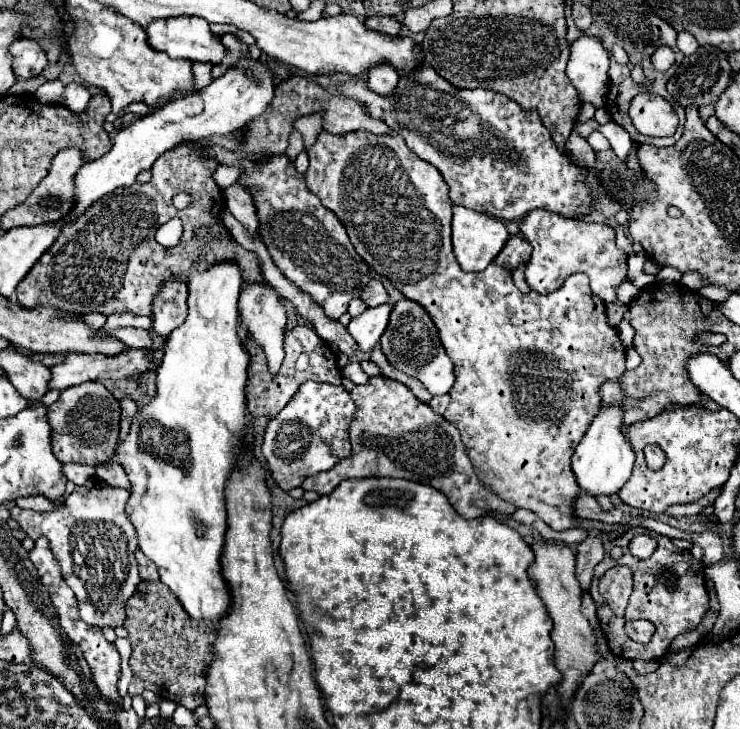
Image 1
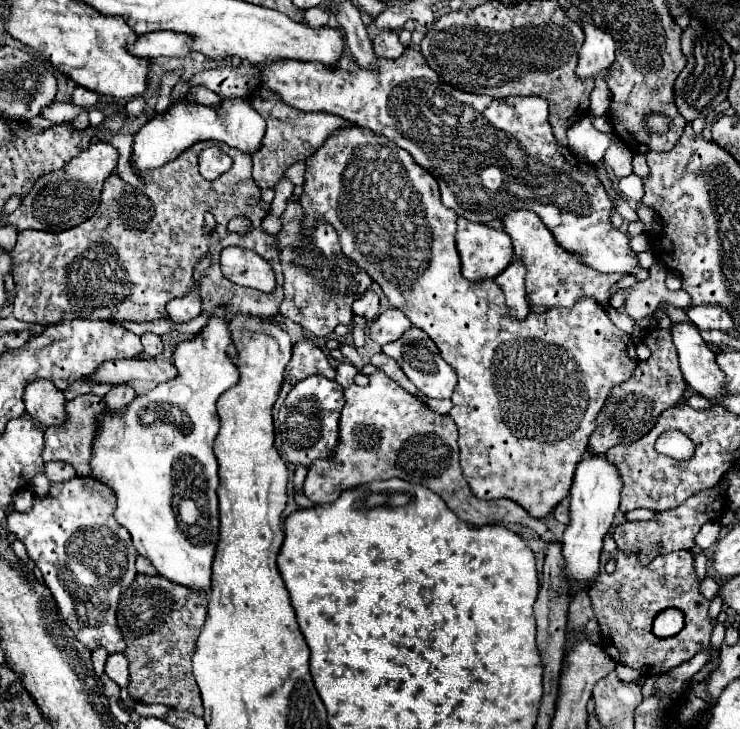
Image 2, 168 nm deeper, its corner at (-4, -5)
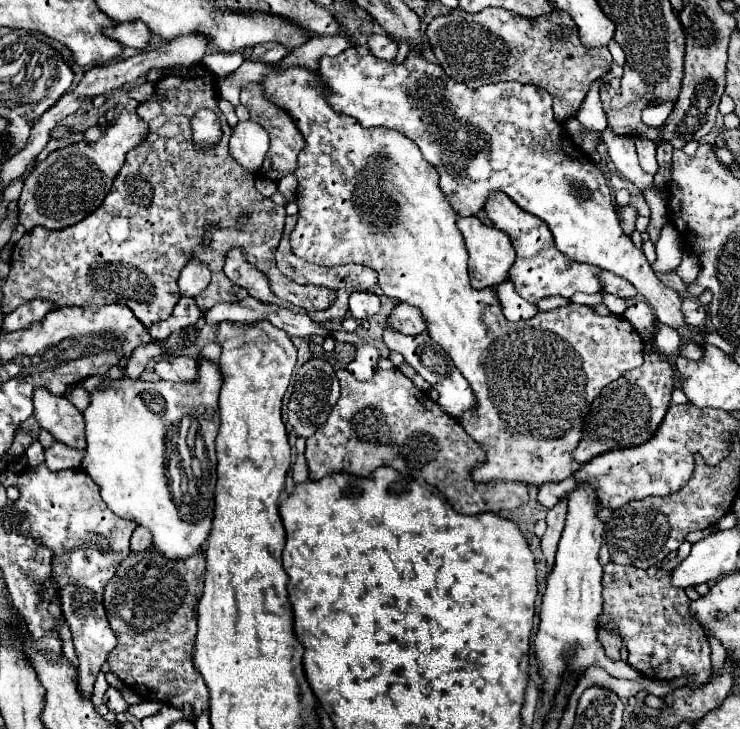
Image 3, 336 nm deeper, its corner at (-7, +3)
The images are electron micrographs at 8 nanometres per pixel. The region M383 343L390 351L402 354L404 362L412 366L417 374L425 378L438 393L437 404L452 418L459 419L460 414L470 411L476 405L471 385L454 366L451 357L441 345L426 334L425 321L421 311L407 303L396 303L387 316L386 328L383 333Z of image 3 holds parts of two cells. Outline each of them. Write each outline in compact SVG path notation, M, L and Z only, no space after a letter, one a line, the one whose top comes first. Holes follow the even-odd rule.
M396 303L387 316L386 328L405 335L418 335L426 332L421 311L407 303Z
M385 328L383 343L390 351L402 354L404 362L412 366L417 374L425 378L430 386L438 393L437 404L452 418L459 419L460 414L470 411L476 405L471 385L454 366L451 357L445 352L441 345L430 338L429 334L423 332L418 335L405 335L394 332L393 329Z

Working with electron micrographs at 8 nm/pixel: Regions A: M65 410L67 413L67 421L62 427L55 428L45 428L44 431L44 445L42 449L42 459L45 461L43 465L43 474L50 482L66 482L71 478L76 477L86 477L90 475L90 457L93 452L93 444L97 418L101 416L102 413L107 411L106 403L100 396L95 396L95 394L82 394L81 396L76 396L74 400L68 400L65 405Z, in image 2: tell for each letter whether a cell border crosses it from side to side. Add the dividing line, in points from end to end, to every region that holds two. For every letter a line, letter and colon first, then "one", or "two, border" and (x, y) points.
A: two, border (45, 462), (48, 460), (66, 461), (73, 466), (76, 475)

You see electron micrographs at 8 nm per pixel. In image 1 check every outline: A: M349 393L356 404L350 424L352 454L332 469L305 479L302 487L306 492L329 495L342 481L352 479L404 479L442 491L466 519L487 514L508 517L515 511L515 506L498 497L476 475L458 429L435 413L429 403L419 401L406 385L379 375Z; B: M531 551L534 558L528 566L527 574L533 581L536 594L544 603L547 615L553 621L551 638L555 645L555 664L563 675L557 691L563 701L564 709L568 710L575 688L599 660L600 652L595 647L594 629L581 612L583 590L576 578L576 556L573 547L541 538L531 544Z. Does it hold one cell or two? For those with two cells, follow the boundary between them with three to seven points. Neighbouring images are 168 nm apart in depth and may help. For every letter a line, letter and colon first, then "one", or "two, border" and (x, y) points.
A: one
B: one

